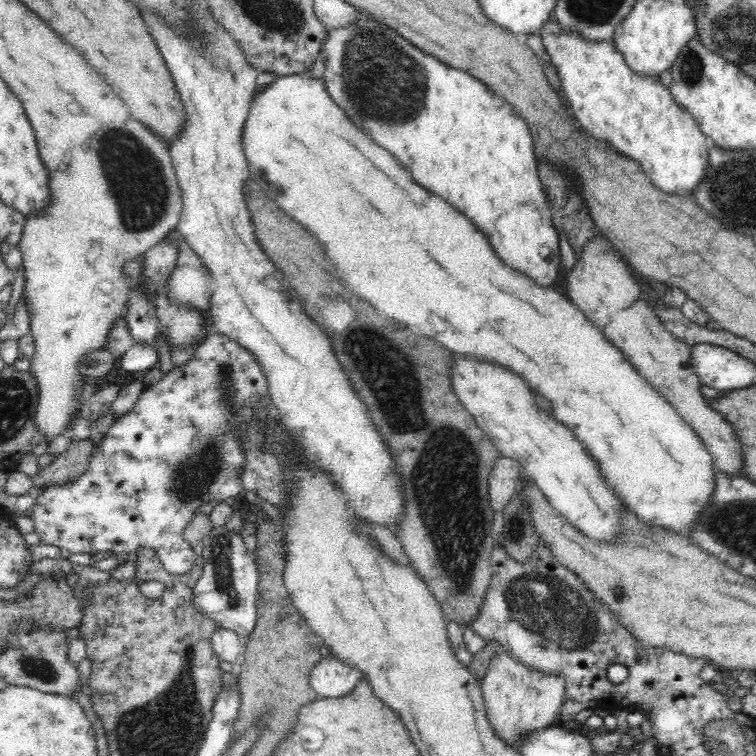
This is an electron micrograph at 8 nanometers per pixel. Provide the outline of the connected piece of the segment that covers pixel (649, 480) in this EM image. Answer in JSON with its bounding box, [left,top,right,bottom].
[241,75,716,536]

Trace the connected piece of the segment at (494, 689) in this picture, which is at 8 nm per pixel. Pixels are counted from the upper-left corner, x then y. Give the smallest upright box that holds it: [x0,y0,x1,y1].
[480,650,566,749]

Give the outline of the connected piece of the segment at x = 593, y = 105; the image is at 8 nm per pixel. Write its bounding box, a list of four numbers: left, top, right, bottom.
[539,17,708,196]

